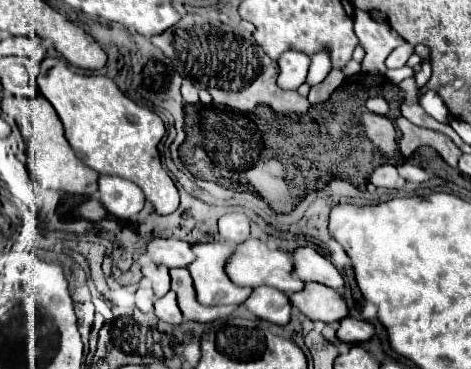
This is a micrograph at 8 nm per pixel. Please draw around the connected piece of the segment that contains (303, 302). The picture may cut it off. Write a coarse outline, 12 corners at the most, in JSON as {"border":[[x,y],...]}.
{"border":[[318,282],[290,294],[290,304],[310,320],[348,316],[344,298]]}

